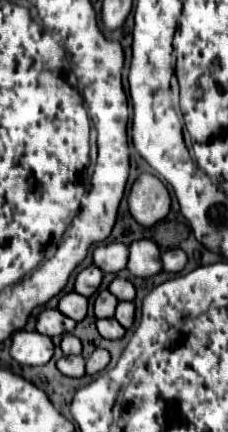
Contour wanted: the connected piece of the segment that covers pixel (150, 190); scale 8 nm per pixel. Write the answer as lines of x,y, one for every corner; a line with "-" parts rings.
142,173
136,179
136,183
132,185
128,205
130,205
132,217
140,225
150,227
168,215
170,193
158,177
154,177
150,173

